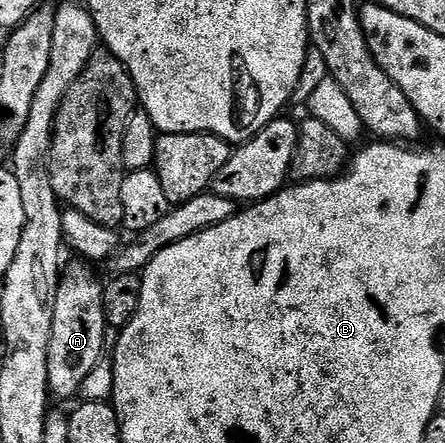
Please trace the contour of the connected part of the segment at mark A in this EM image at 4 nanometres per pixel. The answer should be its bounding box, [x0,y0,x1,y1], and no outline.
[48,259,105,398]

